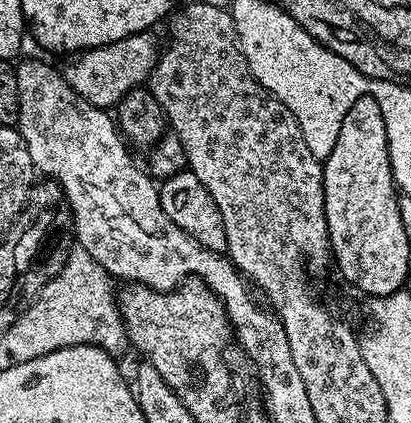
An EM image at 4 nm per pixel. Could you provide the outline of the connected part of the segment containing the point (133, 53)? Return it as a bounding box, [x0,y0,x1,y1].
[62,33,157,108]

